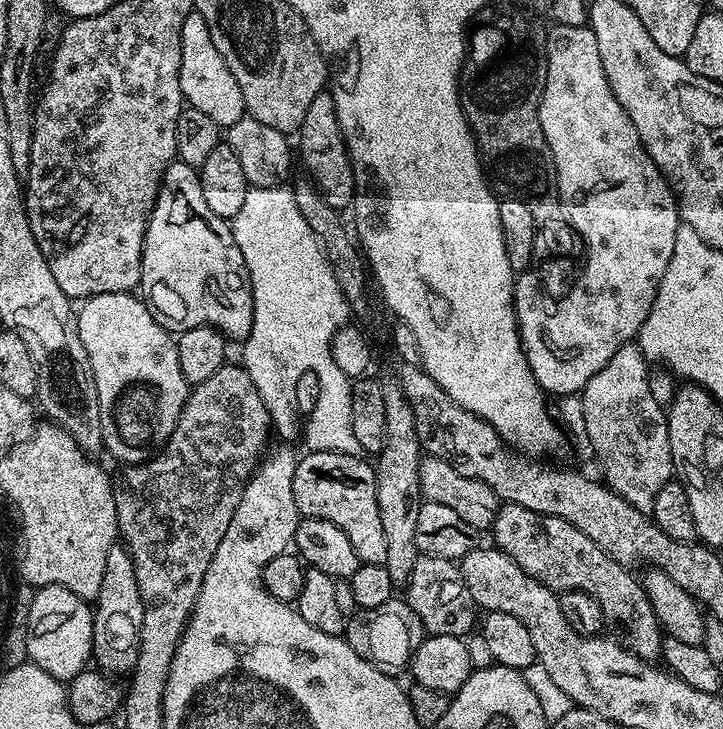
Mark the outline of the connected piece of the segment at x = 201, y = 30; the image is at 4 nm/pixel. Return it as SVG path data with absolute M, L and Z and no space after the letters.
M193 10L182 22L182 66L180 67L180 89L187 107L202 110L206 118L211 118L221 130L234 126L234 122L246 115L242 90L238 90L238 82L234 74L230 74L230 66L218 54L218 46L214 46L214 38L210 38L210 26L206 26L206 18Z

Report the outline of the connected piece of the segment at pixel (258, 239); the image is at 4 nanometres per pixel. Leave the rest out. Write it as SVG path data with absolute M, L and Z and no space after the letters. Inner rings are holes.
M281 186L279 188L254 188L249 187L246 198L242 202L242 210L238 210L238 214L230 221L232 233L234 234L234 242L238 242L238 246L242 250L242 258L248 267L248 277L252 283L252 297L254 298L254 326L250 330L248 339L243 341L244 357L242 358L242 367L246 370L252 368L252 364L268 364L268 356L296 356L296 360L300 360L300 364L304 364L308 370L313 371L318 376L319 391L318 404L313 412L306 416L306 423L302 428L302 441L304 440L305 449L308 452L341 452L342 454L350 454L351 456L361 455L358 446L358 438L354 438L354 426L350 422L350 402L352 401L353 381L349 380L346 374L342 374L342 370L338 370L338 362L334 362L332 357L332 339L334 334L350 320L350 309L346 298L342 294L342 290L338 288L338 278L334 278L334 270L328 264L328 259L324 257L324 249L320 243L316 241L314 230L310 230L310 226L306 226L306 218L302 218L297 204L294 202L294 194L291 187Z

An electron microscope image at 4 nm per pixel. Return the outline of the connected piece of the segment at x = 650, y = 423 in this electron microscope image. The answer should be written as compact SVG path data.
M635 343L624 344L618 350L618 354L614 354L614 358L610 362L606 362L606 366L602 366L602 370L598 370L598 374L594 374L594 378L590 378L590 382L578 396L585 418L586 444L587 447L592 447L593 454L600 459L600 464L604 467L603 483L622 498L626 498L626 502L630 502L630 506L646 513L651 513L654 500L658 498L658 492L674 476L668 418L661 403L655 401L650 392L649 373L649 361L644 359L639 347Z

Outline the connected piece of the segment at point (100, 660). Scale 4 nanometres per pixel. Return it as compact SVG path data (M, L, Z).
M114 546L106 554L106 574L102 574L102 586L98 586L92 614L92 660L99 671L131 673L138 662L143 609L138 578L134 578L134 562L127 548Z

